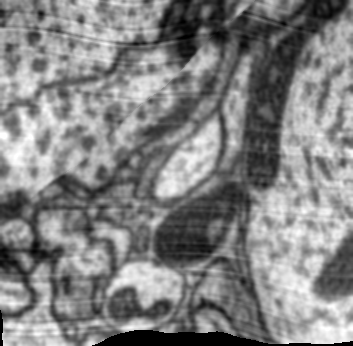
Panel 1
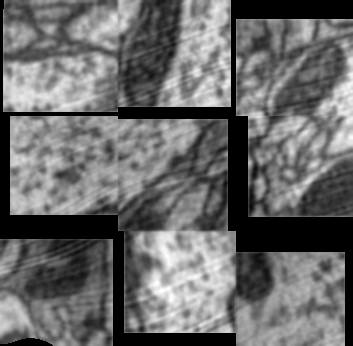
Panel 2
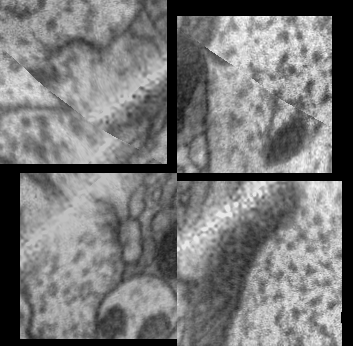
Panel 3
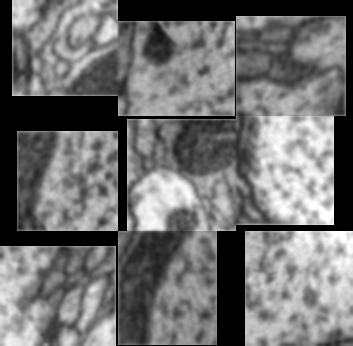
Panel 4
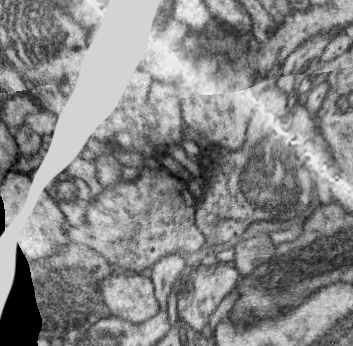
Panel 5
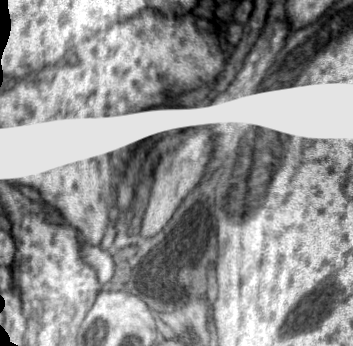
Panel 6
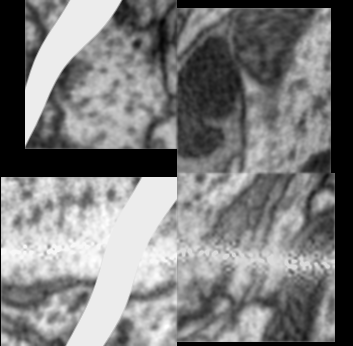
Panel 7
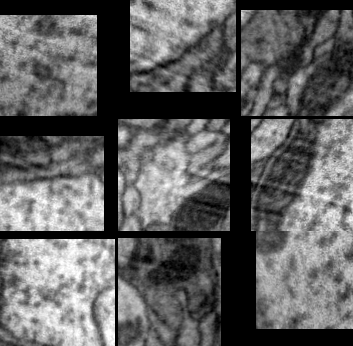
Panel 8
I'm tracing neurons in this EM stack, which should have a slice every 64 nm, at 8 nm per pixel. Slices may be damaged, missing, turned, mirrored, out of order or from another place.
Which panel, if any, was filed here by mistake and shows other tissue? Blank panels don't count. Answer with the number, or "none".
5

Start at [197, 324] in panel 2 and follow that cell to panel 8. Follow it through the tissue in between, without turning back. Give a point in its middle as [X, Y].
[60, 252]

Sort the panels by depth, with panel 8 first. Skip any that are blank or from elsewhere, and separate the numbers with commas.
8, 2, 4, 7, 3, 6, 1

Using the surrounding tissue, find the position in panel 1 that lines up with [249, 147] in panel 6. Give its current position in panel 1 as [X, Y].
[257, 112]

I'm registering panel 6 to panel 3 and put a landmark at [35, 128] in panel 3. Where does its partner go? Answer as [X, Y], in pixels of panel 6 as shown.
[54, 95]

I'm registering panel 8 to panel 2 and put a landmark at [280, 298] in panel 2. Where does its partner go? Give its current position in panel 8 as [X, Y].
[291, 254]

